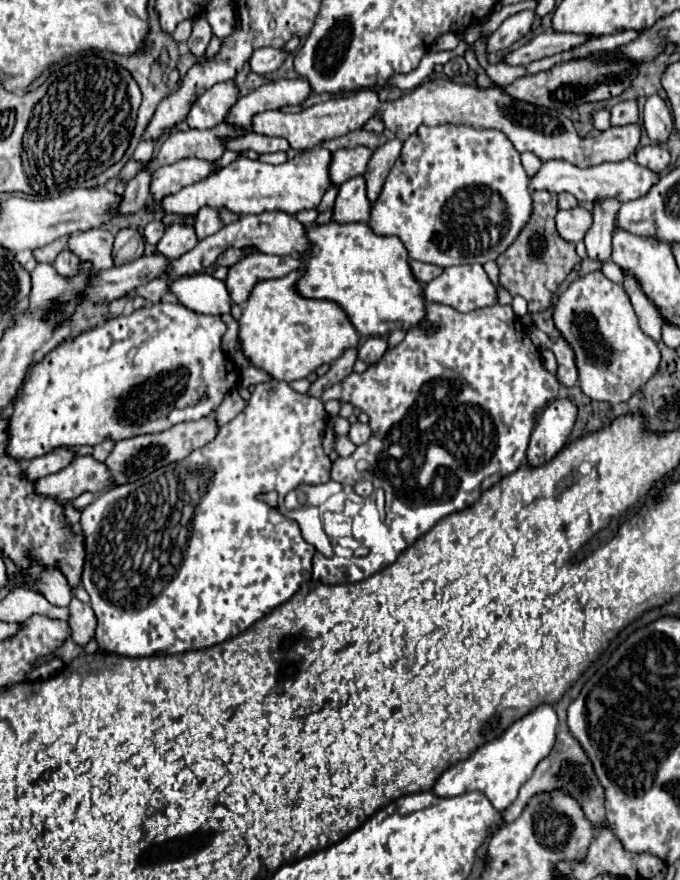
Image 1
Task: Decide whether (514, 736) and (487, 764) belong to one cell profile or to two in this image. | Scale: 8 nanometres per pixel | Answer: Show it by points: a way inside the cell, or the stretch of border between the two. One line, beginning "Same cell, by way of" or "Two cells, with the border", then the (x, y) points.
Same cell, by way of (501, 750)

